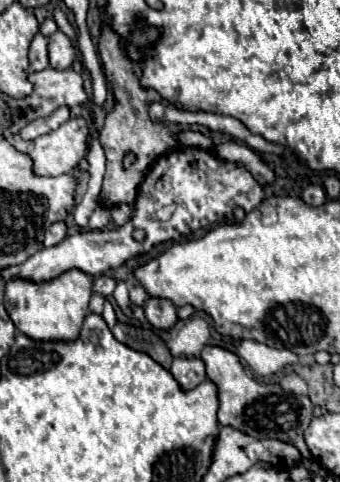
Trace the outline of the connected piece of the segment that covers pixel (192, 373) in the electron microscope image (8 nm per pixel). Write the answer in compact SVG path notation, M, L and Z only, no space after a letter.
M173 358L173 366L169 372L183 390L191 390L207 378L205 364L199 358Z

